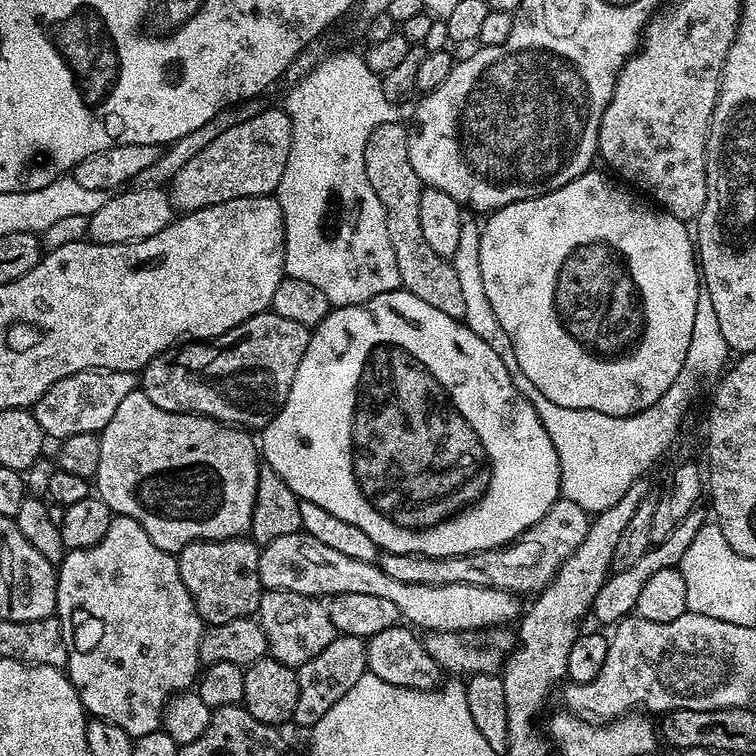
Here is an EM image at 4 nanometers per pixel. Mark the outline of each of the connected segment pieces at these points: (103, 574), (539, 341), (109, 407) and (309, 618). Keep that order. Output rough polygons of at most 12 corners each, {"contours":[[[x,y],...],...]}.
{"contours":[[[113,515],[54,616],[85,713],[133,738],[197,683],[177,557]],[[611,175],[496,209],[483,289],[538,390],[680,379],[685,221]],[[91,368],[54,382],[34,406],[45,437],[100,433],[134,372]],[[261,595],[268,655],[300,668],[334,642],[323,599]]]}

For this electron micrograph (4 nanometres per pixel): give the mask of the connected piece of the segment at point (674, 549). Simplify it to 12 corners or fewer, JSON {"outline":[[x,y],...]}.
{"outline":[[692,508],[634,566],[612,572],[591,615],[615,626],[633,615],[647,580],[675,568],[706,522]]}

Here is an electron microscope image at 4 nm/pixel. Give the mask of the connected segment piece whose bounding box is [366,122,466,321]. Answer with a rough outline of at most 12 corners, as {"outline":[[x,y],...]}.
{"outline":[[380,124],[366,178],[386,210],[403,291],[463,321],[451,259],[422,234],[409,129]]}

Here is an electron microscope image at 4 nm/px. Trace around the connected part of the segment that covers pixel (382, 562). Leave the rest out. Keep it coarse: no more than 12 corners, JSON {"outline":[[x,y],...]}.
{"outline":[[561,498],[519,540],[446,558],[380,552],[394,582],[539,594],[590,513]]}

